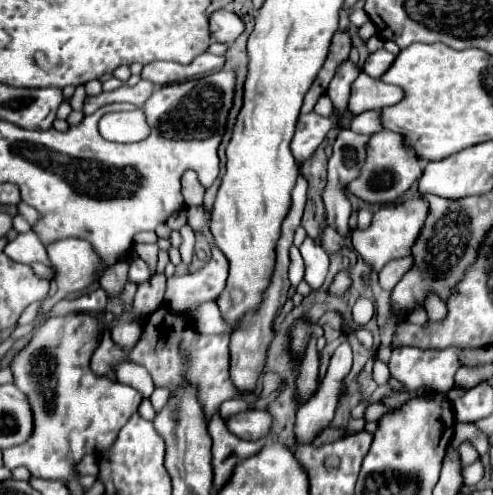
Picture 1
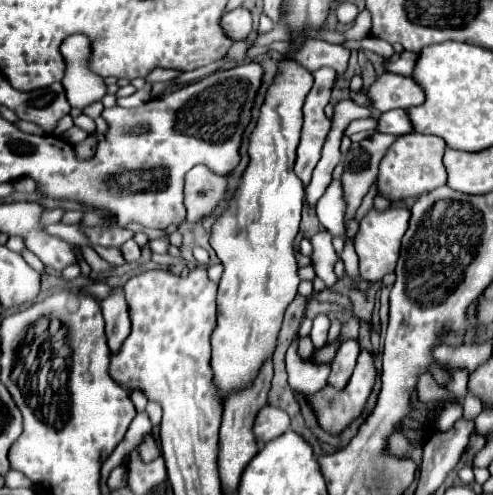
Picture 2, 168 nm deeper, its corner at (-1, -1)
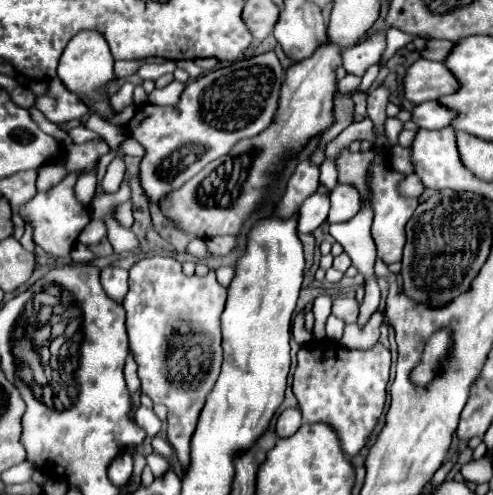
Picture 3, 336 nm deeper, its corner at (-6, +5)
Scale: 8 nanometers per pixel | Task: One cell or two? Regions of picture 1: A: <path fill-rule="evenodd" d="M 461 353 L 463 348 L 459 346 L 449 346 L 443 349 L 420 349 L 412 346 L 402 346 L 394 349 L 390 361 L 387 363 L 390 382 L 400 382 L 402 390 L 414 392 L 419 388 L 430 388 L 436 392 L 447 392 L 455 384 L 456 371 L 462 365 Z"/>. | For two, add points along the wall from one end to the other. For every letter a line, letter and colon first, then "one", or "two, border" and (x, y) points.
A: one

